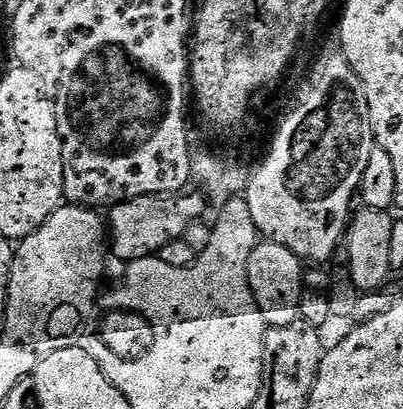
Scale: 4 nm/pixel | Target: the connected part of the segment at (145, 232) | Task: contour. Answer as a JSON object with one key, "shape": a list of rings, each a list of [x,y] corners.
{"shape":[[[180,193],[178,196],[160,196],[157,198],[134,198],[131,202],[121,202],[118,206],[112,206],[109,210],[109,250],[112,255],[120,258],[123,264],[133,260],[141,260],[158,255],[171,242],[178,242],[183,234],[194,222],[200,221],[202,215],[209,210],[207,199],[202,193]]]}

